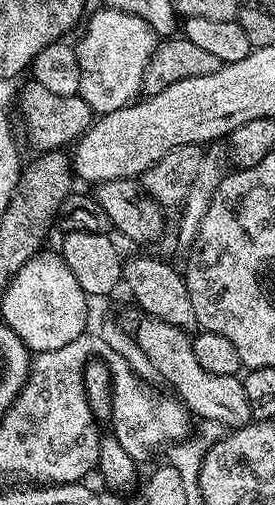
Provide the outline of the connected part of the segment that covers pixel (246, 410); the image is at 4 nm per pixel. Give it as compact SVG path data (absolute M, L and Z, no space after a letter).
M142 317L142 322L135 329L135 337L141 352L147 357L152 367L158 370L179 390L180 399L189 410L203 418L210 418L225 428L236 428L250 425L255 418L255 409L248 390L240 377L215 376L215 372L207 372L207 368L196 356L190 331L180 326L165 322L162 318Z

